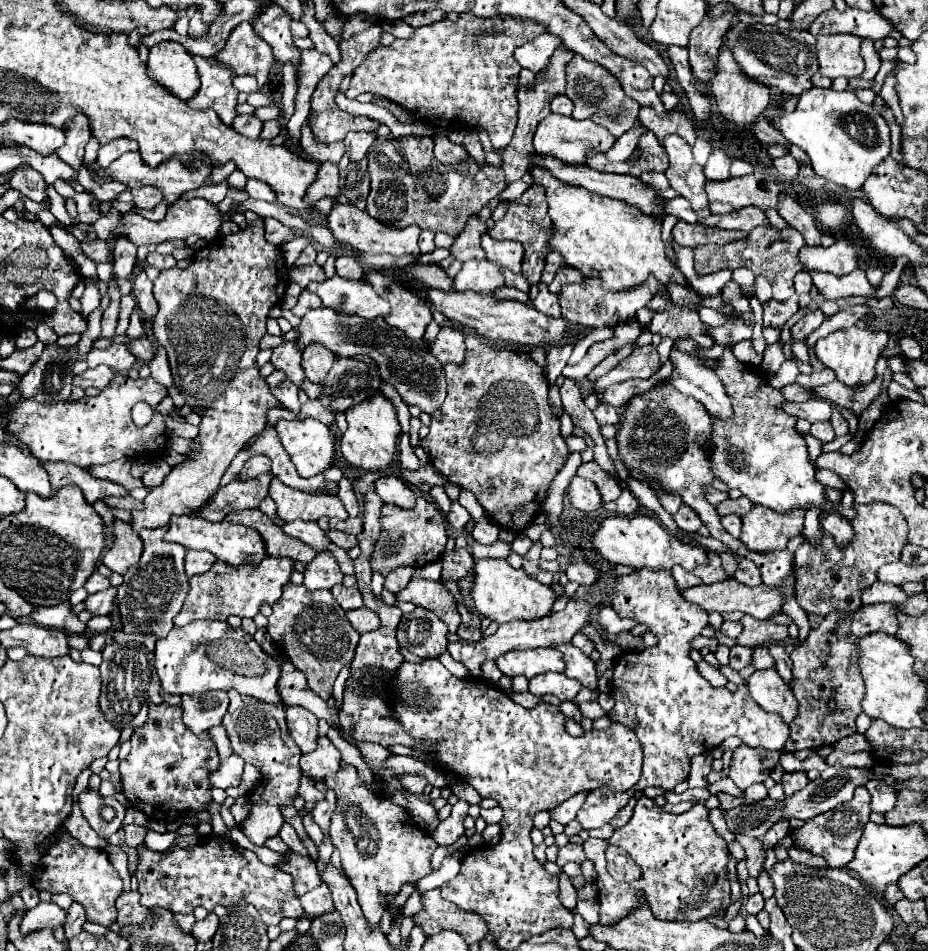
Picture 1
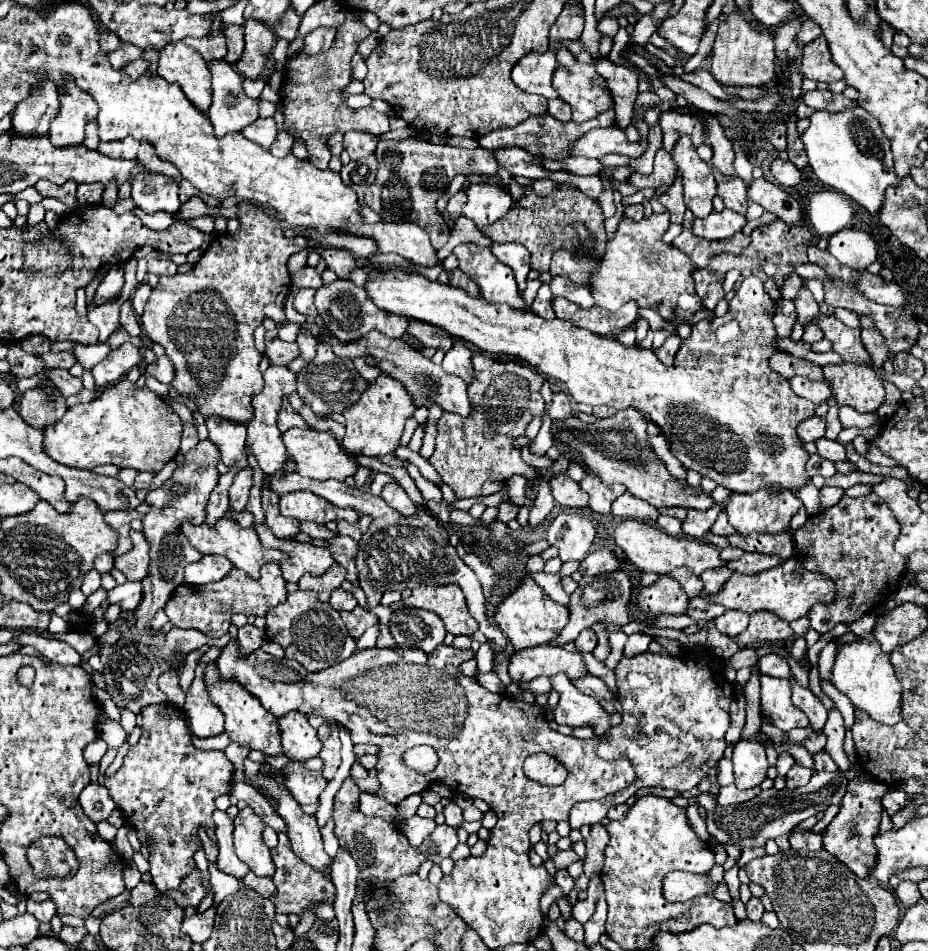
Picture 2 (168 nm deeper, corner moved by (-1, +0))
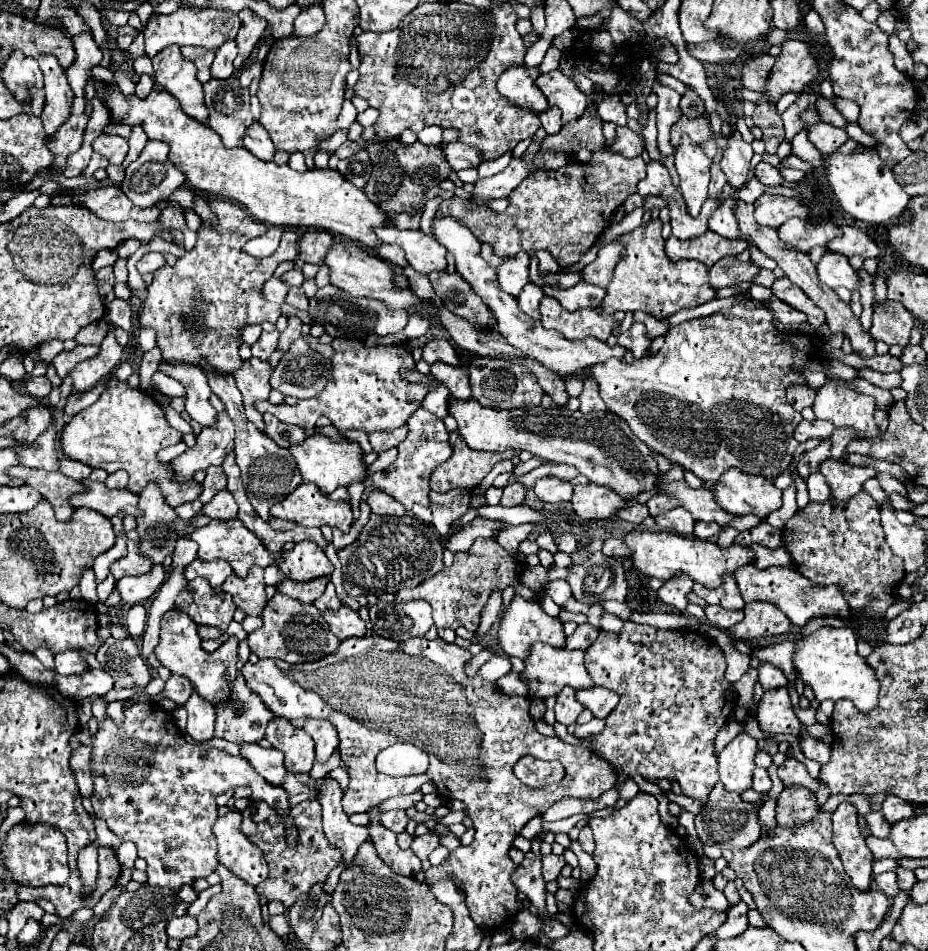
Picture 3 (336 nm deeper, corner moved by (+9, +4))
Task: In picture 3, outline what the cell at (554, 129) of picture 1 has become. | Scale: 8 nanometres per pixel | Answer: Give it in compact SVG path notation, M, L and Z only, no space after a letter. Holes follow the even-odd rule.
M618 126L618 140L612 144L612 150L624 158L636 158L644 152L644 142L626 126Z

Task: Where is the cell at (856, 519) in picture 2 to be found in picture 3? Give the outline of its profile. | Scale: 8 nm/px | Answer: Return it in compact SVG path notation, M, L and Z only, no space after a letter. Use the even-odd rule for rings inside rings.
M860 492L860 496L846 502L836 498L828 502L808 502L786 522L782 540L796 568L806 578L816 584L840 584L852 608L868 606L880 614L898 600L896 588L906 574L904 562L888 548L880 508L868 492Z

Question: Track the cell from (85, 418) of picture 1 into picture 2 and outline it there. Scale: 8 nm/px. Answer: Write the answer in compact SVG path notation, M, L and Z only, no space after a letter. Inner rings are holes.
M120 380L118 384L106 386L92 402L70 406L62 416L62 420L58 420L58 424L44 428L44 448L52 460L74 468L92 470L98 464L116 464L122 468L134 468L138 472L144 470L158 472L164 468L164 464L168 464L178 454L180 436L182 436L182 422L178 414L164 404L160 396L156 396L148 386L138 388L130 380Z

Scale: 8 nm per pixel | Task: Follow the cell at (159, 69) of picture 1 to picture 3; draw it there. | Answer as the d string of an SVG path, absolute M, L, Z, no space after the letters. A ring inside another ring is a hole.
M174 44L164 48L162 52L158 52L154 58L152 58L152 64L154 64L154 72L156 72L156 80L164 86L166 92L170 92L180 104L182 104L182 110L192 116L194 120L198 122L204 122L208 120L208 108L204 104L204 92L202 92L202 84L198 82L196 78L196 66L192 62L188 62L182 54L180 54L180 46Z

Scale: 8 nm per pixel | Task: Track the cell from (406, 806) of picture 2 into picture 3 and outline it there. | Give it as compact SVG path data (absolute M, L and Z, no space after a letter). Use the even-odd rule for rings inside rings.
M390 810L390 812L384 812L380 816L380 824L386 826L388 830L392 830L394 834L400 834L406 830L406 824L408 824L408 816L404 810Z

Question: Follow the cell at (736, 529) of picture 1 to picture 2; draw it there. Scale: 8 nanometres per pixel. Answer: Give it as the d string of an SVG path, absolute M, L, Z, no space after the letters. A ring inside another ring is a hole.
M722 512L722 514L718 516L718 520L716 520L714 526L712 526L712 532L714 532L714 534L720 534L720 536L730 536L730 534L734 534L734 528L730 526L730 522L728 522L728 518L726 518L726 512Z

